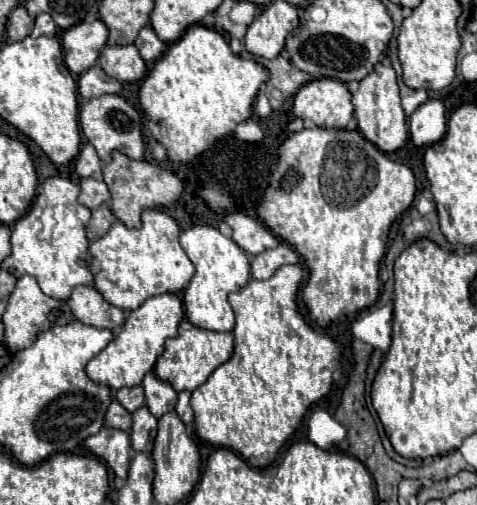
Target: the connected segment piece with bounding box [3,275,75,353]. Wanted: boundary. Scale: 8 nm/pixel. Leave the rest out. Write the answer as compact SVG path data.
M23 275L17 285L15 291L9 297L7 309L3 313L3 323L5 323L5 345L9 347L11 353L17 353L29 345L33 345L33 341L37 341L37 337L41 333L45 333L47 329L51 329L53 325L67 325L71 323L75 317L67 305L67 301L63 299L53 299L47 297L39 285L37 279L33 275Z

